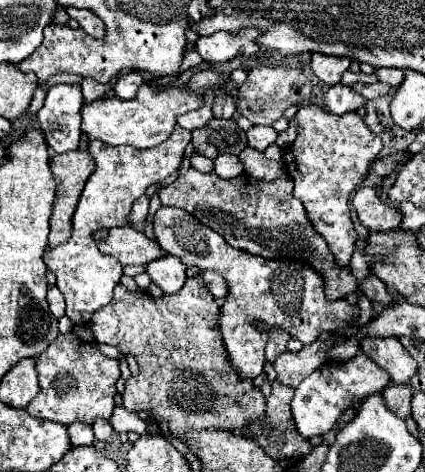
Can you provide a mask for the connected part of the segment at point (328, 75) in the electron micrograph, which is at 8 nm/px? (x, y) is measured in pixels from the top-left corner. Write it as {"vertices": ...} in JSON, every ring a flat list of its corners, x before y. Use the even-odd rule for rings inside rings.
{"vertices":[[312,54,312,70,328,86,334,86,340,82,340,78,342,78,344,70,348,70,350,62,352,62,350,58]]}

